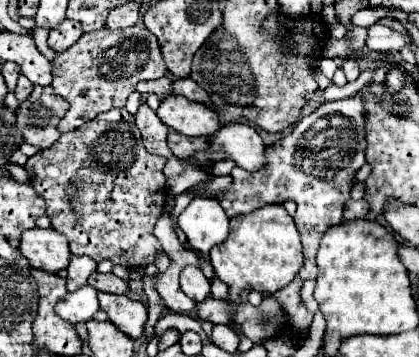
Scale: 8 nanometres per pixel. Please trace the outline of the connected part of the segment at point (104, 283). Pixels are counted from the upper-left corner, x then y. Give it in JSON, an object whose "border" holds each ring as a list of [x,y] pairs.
{"border":[[[94,272],[94,276],[90,276],[88,284],[94,286],[96,290],[100,290],[100,292],[110,292],[110,294],[126,294],[130,290],[128,282],[118,278],[118,276],[114,276],[112,272],[110,274]]]}

